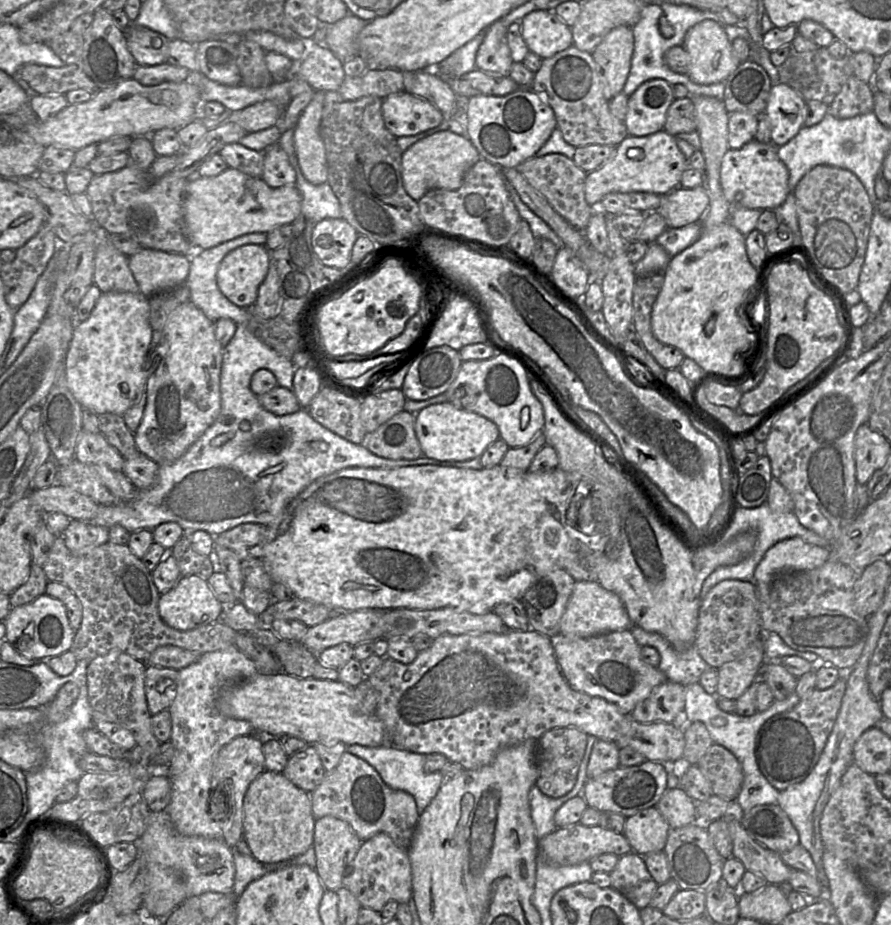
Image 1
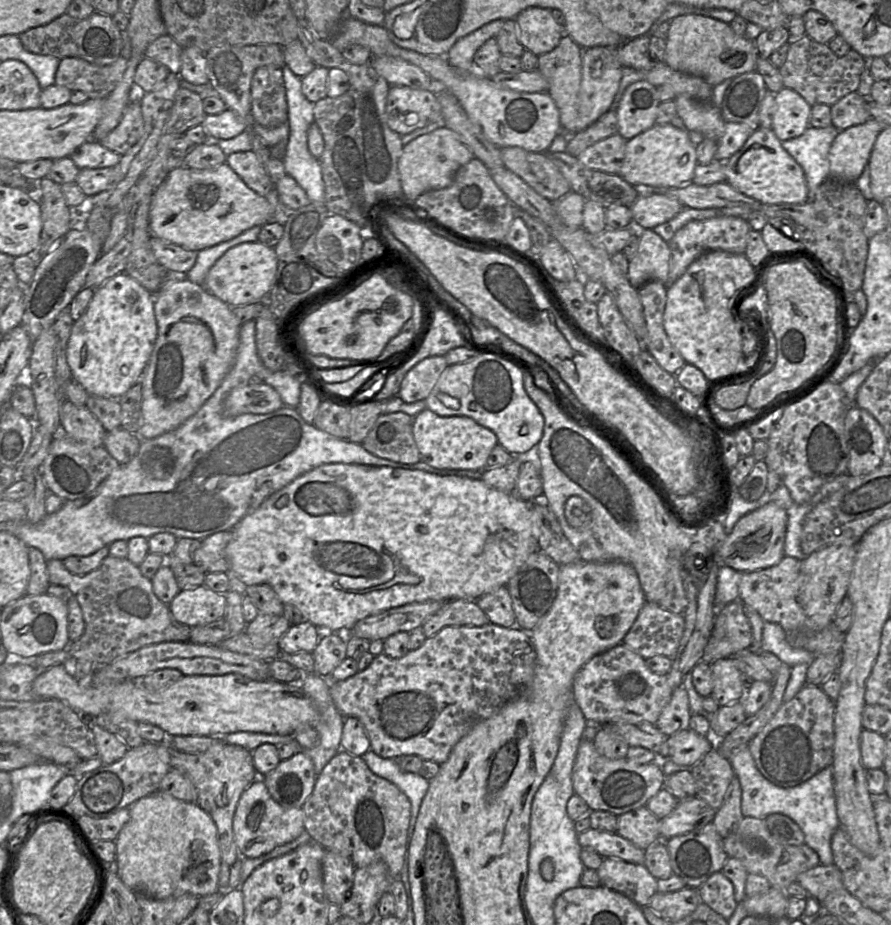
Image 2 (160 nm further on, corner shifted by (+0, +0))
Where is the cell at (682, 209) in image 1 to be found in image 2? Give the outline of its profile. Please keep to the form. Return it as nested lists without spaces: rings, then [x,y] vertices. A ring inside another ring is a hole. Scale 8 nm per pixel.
[[[663,193],[640,195],[630,206],[633,225],[637,229],[653,229],[684,209],[677,199]]]

